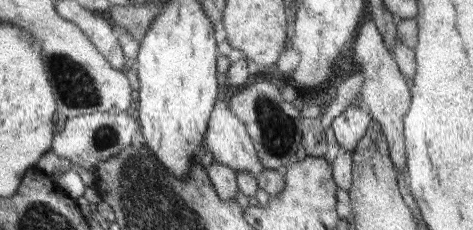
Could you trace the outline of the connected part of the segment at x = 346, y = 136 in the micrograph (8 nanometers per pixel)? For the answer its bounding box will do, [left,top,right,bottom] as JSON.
[330,104,370,152]

